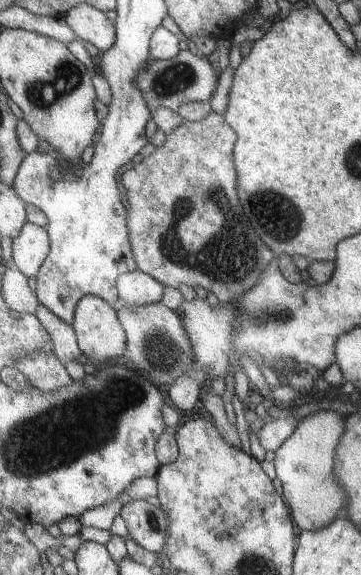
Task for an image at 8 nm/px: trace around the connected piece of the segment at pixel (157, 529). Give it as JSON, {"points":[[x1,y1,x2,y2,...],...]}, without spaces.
{"points":[[146,500,126,503,120,511,125,520,129,537,139,547,155,554,163,549,168,534,168,517,162,506,157,507]]}

